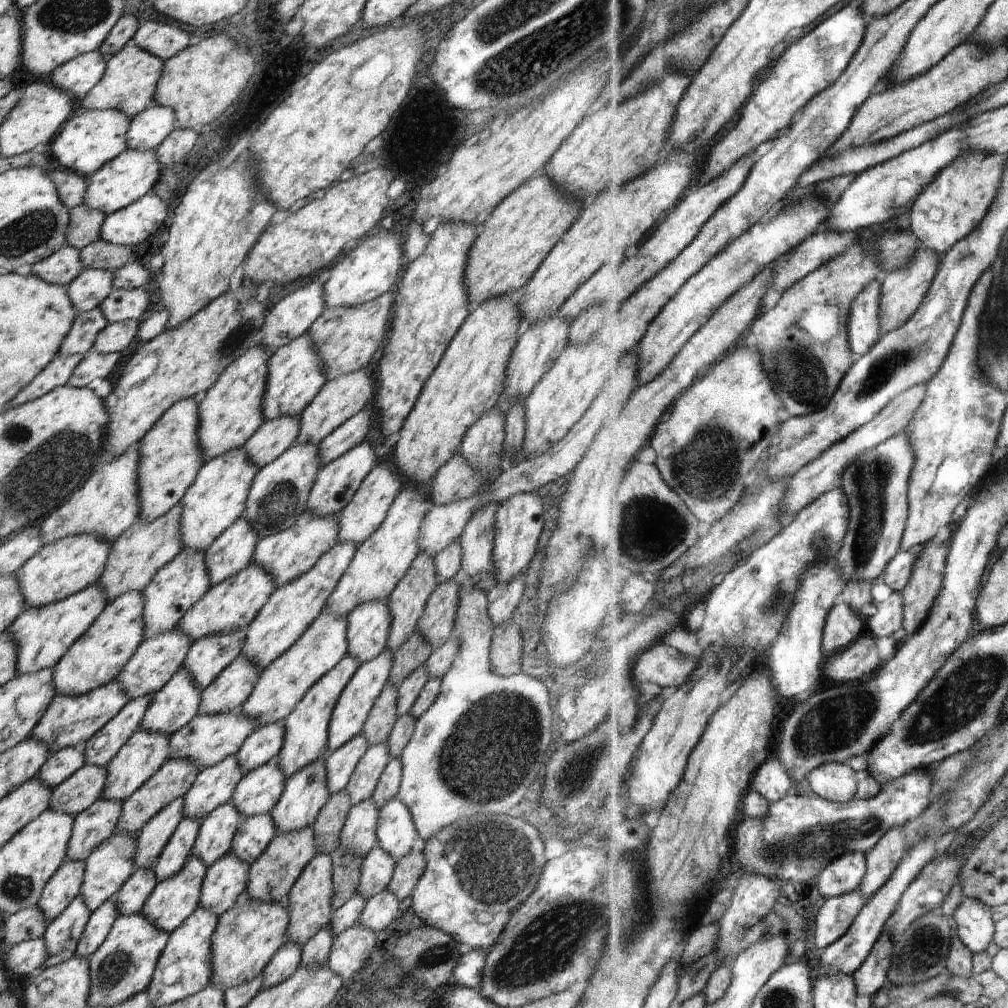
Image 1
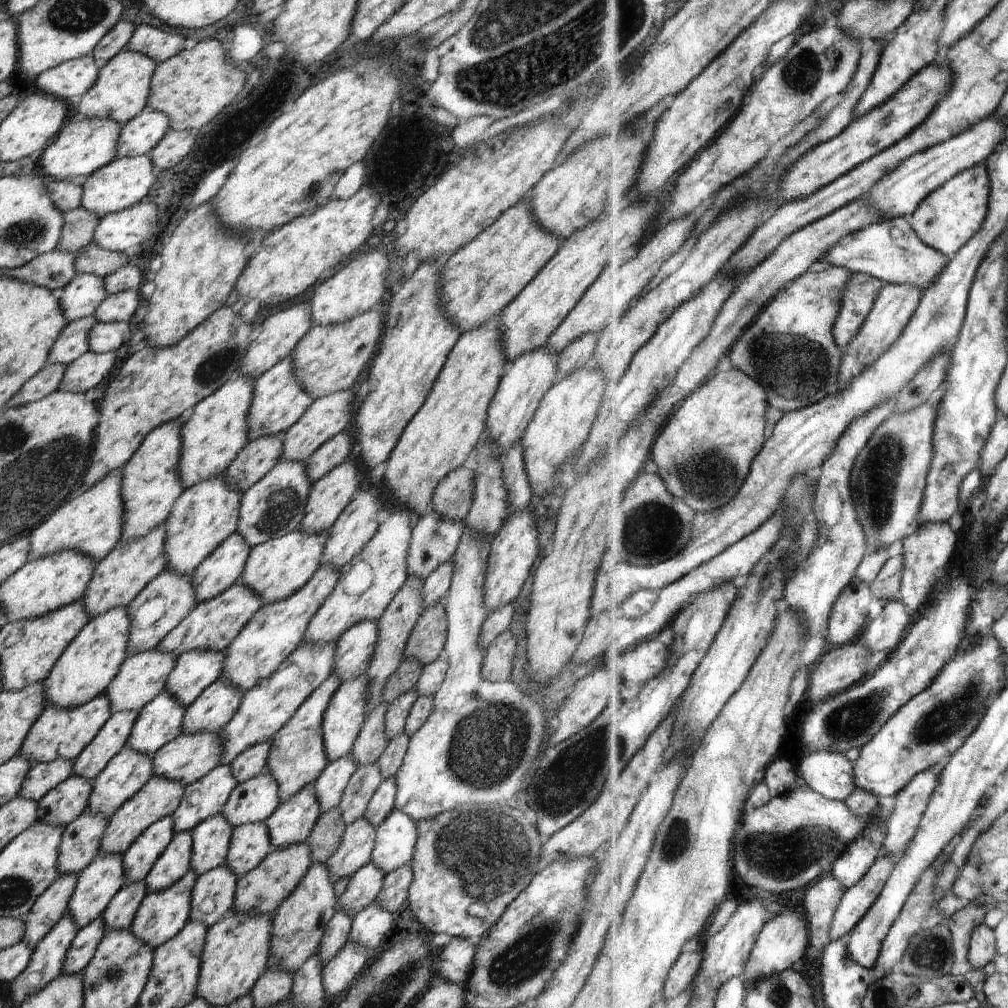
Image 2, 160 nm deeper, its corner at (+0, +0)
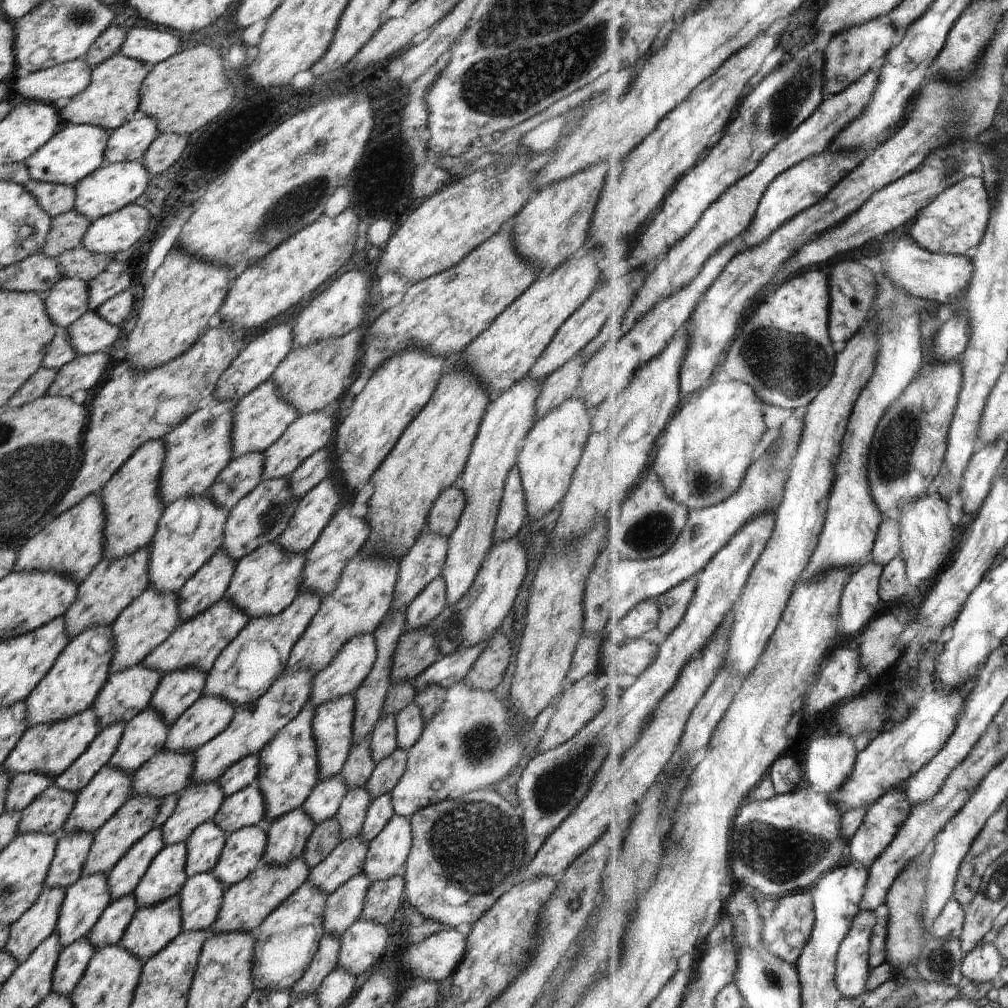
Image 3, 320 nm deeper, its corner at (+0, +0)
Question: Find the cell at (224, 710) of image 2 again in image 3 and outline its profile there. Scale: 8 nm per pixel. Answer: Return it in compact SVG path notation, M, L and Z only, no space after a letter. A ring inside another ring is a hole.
M202 696L170 727L164 749L195 752L226 730L234 714L234 706L228 700Z

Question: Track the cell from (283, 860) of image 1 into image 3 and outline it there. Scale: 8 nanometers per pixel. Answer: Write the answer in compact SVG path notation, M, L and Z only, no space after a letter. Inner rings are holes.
M303 857L294 858L292 862L286 862L286 864L262 864L241 882L226 888L218 919L208 929L208 933L253 933L274 910L278 909L278 906L282 905L282 902L285 902L298 888L305 884L310 871L311 869L306 865Z

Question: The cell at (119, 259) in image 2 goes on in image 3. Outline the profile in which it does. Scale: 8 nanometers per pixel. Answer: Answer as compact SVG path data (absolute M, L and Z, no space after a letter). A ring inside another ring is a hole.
M83 246L66 251L55 258L63 277L69 279L78 277L86 282L98 278L100 274L107 271L112 260L112 255L94 254Z

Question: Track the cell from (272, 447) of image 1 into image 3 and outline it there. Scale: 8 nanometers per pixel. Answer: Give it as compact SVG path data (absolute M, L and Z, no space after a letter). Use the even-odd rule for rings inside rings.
M264 451L250 452L232 459L208 490L208 495L219 506L231 511L262 482L262 466Z

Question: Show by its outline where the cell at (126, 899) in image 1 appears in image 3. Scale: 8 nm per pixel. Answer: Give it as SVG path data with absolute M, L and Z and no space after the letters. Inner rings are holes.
M134 894L111 901L88 935L94 949L118 944L124 937L137 909Z

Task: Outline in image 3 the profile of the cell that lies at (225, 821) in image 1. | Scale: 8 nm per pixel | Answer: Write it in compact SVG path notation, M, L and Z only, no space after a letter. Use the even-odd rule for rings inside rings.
M214 822L200 824L186 844L186 876L211 872L224 850L227 834Z

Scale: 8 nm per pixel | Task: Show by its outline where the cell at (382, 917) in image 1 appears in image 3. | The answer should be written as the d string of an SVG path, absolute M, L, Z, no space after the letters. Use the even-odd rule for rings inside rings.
M362 920L354 922L340 938L337 967L354 977L377 965L386 952L389 934L385 925Z

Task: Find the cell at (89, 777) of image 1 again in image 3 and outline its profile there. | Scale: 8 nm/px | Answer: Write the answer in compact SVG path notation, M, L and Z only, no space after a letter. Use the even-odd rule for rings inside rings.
M56 784L50 786L21 811L18 833L42 832L57 835L63 830L70 812L74 810L76 798L76 792L62 790Z

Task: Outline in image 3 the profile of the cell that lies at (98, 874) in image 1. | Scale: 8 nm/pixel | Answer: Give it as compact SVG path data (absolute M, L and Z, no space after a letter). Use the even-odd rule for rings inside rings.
M82 874L77 882L68 886L55 931L58 932L58 940L60 940L62 949L80 938L87 937L111 901L112 896L108 890L108 874Z

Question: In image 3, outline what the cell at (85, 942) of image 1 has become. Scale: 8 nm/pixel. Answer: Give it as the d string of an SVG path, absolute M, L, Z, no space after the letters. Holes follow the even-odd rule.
M88 936L66 946L56 962L52 991L69 996L82 979L90 958L95 954Z

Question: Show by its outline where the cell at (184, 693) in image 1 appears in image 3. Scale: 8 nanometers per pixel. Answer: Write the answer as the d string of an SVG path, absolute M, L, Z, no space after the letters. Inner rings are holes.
M152 708L144 710L126 723L122 740L120 740L117 750L112 758L110 758L107 766L114 766L114 768L120 768L120 770L124 770L128 774L134 774L152 756L155 756L164 749L168 732L170 732L170 726L164 722L160 712L156 712Z

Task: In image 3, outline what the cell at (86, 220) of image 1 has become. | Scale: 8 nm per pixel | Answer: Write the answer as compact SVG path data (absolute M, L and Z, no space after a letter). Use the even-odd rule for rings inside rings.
M76 210L54 217L41 252L55 259L59 254L82 246L91 221Z

